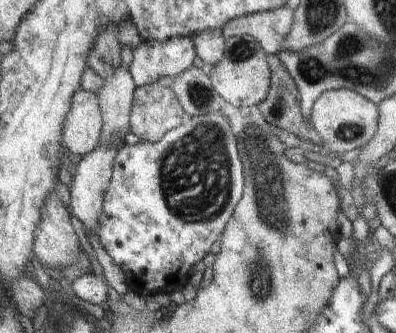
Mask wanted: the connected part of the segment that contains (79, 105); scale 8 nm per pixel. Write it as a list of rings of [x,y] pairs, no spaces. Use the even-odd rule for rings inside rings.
[[[84,89],[74,93],[61,130],[62,144],[71,153],[84,156],[99,145],[102,127],[97,95]]]

